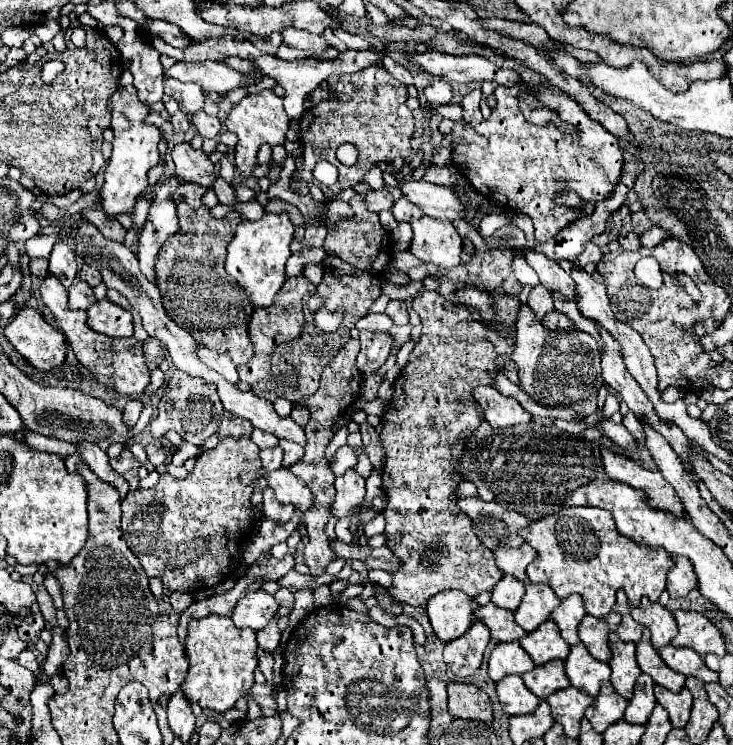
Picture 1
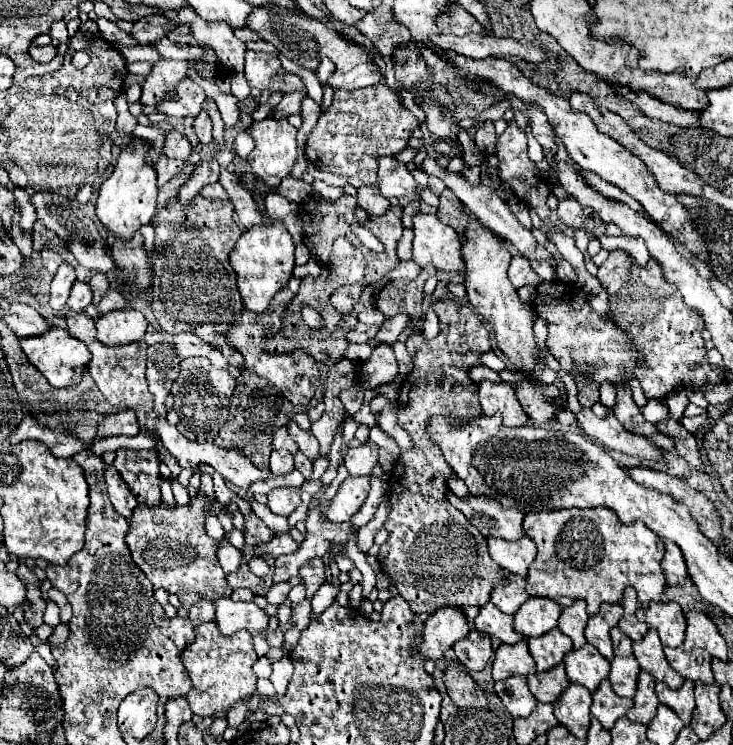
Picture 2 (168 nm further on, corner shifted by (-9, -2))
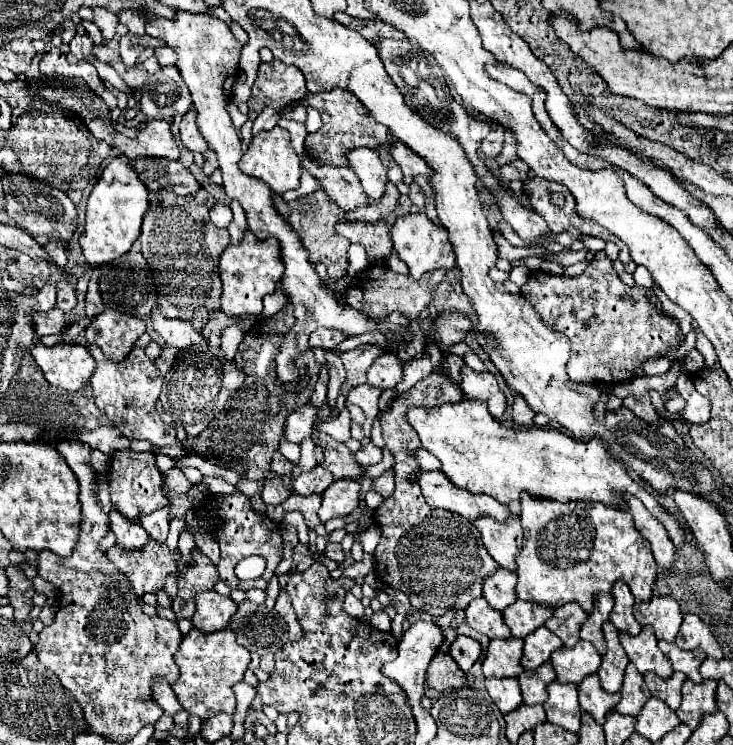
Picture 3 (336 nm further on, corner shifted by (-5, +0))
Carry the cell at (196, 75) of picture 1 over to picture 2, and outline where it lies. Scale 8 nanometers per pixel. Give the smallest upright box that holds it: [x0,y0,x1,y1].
[141,58,187,106]

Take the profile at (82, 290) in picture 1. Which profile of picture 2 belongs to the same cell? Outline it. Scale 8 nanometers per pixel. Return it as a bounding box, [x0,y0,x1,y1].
[67,282,91,312]

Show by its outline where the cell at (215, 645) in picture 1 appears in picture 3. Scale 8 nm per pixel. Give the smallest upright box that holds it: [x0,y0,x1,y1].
[171,628,251,720]

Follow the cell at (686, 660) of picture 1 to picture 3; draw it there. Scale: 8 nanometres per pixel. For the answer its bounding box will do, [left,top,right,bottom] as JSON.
[667,644,705,682]

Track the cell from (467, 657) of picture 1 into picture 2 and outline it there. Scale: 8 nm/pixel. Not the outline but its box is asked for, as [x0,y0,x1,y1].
[455,630,491,670]

